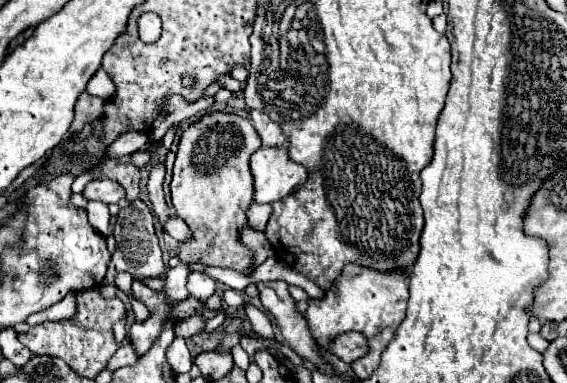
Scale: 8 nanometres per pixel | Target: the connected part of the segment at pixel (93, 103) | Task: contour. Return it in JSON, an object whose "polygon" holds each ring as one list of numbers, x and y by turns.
{"polygon":[[82,92,78,102,76,102,76,110,74,110,74,122,70,126,70,134,76,134,80,132,84,126,86,126,86,120,88,118,98,118,102,116,102,104,106,104,104,98,98,98,98,96,92,96,88,92]]}

